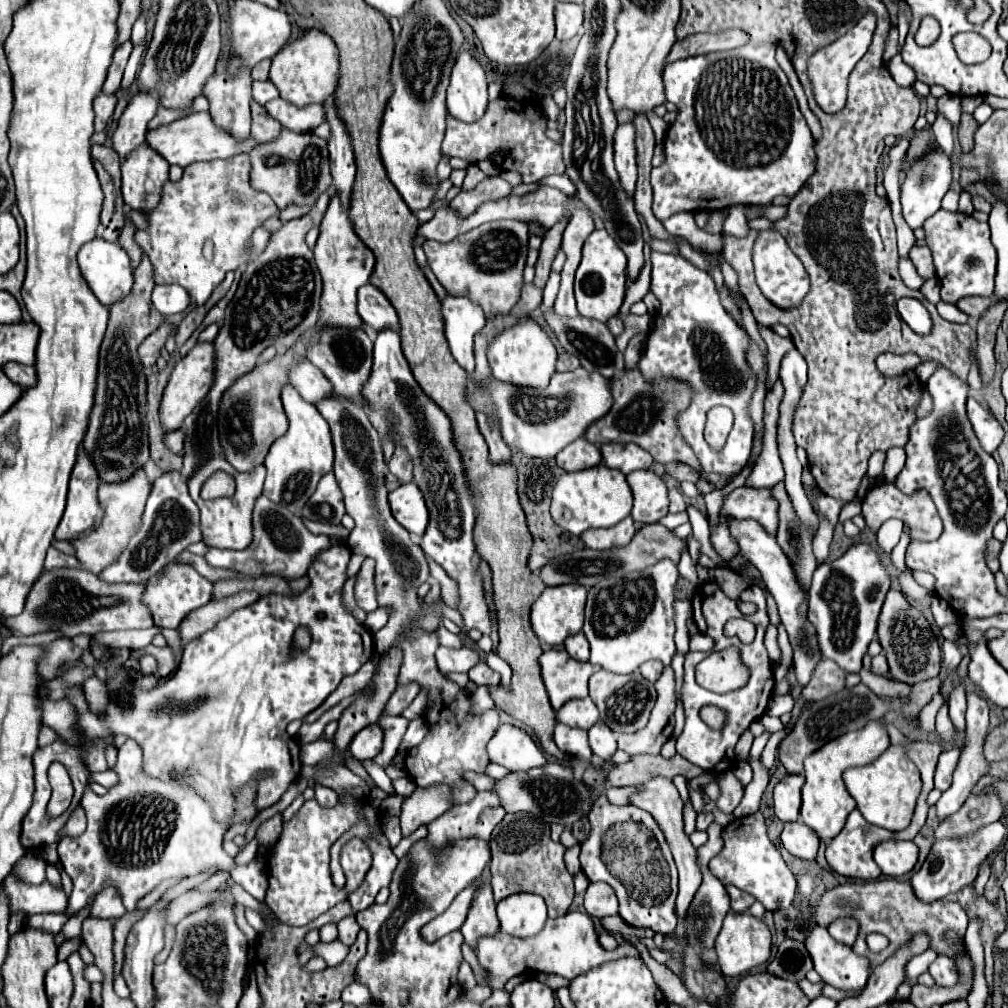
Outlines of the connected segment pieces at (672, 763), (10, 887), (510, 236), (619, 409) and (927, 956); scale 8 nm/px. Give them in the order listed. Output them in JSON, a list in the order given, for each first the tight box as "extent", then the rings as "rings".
[{"extent":[608,754,702,786],"rings":[[[680,754],[668,760],[662,756],[634,756],[630,762],[610,770],[608,780],[612,782],[612,786],[642,786],[656,776],[674,778],[676,774],[682,774],[690,780],[702,774],[702,768],[690,764]]]},{"extent":[4,874,68,916],"rings":[[[14,874],[6,876],[4,890],[8,894],[12,914],[18,910],[24,910],[28,916],[42,912],[64,912],[68,900],[62,886],[56,888],[48,880],[44,880],[40,886],[32,886],[18,882]]]},{"extent":[422,220,528,318],"rings":[[[498,220],[482,224],[448,244],[424,242],[422,248],[428,258],[428,266],[446,288],[450,296],[466,296],[470,302],[482,308],[484,318],[496,314],[508,314],[520,300],[520,288],[524,284],[522,270],[528,254],[528,224],[518,220]]]},{"extent":[586,368,732,486],"rings":[[[638,368],[630,372],[620,372],[612,380],[612,396],[614,404],[610,412],[600,418],[596,424],[592,424],[586,432],[586,440],[592,444],[598,442],[634,442],[640,448],[648,450],[656,462],[668,464],[668,462],[682,462],[692,466],[704,480],[712,482],[714,486],[724,486],[732,478],[728,476],[706,476],[702,468],[698,468],[698,460],[694,460],[694,452],[690,452],[690,446],[678,436],[678,426],[674,424],[674,416],[686,408],[690,402],[690,388],[686,384],[674,384],[674,382],[646,382],[642,380],[642,374]]]},{"extent":[906,948,936,984],"rings":[[[928,948],[922,956],[914,956],[914,960],[910,960],[910,964],[906,966],[906,974],[908,974],[908,982],[910,984],[916,984],[916,978],[922,974],[922,972],[928,972],[928,966],[930,962],[936,960],[936,952],[932,948]]]}]

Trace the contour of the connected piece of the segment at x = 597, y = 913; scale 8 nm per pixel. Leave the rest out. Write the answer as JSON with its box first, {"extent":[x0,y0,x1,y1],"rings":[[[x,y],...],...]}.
{"extent":[586,882,618,918],"rings":[[[604,882],[590,884],[586,890],[586,912],[592,918],[604,918],[618,914],[618,900],[614,896],[614,890],[606,886]]]}

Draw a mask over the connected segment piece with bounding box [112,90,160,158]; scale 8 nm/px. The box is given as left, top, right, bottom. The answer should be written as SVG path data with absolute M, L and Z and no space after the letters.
M154 90L136 92L130 98L118 122L118 128L112 136L112 148L118 152L120 158L126 158L128 152L144 144L148 122L154 118L158 106L160 106L160 98L158 98L158 92Z

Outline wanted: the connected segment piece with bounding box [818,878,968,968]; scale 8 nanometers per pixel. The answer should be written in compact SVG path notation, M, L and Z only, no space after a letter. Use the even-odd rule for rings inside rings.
M894 878L874 880L874 882L866 882L866 884L850 882L844 886L836 886L834 890L828 890L818 904L818 924L828 926L832 920L842 918L842 916L856 916L856 920L860 922L860 934L858 934L858 942L854 944L854 950L858 954L868 956L872 968L876 968L882 960L886 960L886 956L890 956L890 952L894 952L894 948L898 948L898 944L902 944L902 940L906 940L906 936L914 936L914 932L918 932L922 928L926 928L932 934L930 946L938 954L954 958L958 954L958 944L948 942L946 932L948 930L954 932L958 936L958 940L964 942L964 934L968 928L968 916L958 902L942 902L942 900L922 902L916 898L916 894L912 892L912 886L908 882L900 882ZM870 932L884 934L890 940L890 946L884 948L882 952L878 952L878 958L868 950L868 944L866 944L866 936Z

